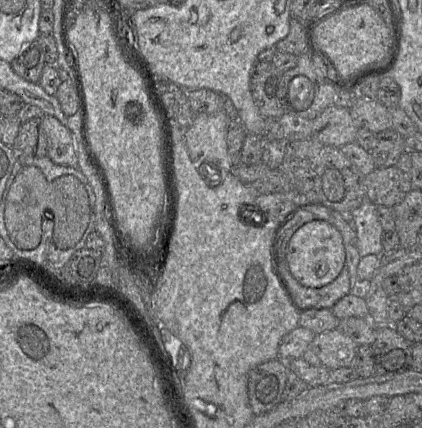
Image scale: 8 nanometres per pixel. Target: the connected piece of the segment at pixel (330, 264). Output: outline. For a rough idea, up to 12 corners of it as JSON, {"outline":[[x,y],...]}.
{"outline":[[313,220],[286,250],[303,286],[334,281],[346,260],[341,233]]}

